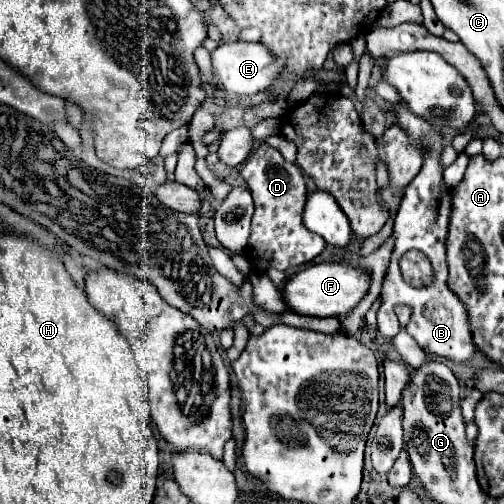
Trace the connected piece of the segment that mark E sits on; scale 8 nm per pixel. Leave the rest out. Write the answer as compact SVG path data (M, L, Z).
M224 42L212 52L212 62L216 76L228 94L248 96L268 90L278 78L284 76L286 54L272 54L272 50L262 42Z

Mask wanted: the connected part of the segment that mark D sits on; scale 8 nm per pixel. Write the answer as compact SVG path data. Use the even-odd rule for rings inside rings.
M262 142L258 144L258 148L252 150L252 156L248 156L248 160L240 166L238 172L250 186L256 206L256 212L252 216L252 232L246 246L246 250L252 250L250 254L256 266L260 260L264 260L268 262L266 268L288 270L290 266L306 264L314 260L318 254L322 254L326 246L324 238L310 232L302 222L308 190L306 190L304 174L296 164L286 162L276 148L264 146Z

